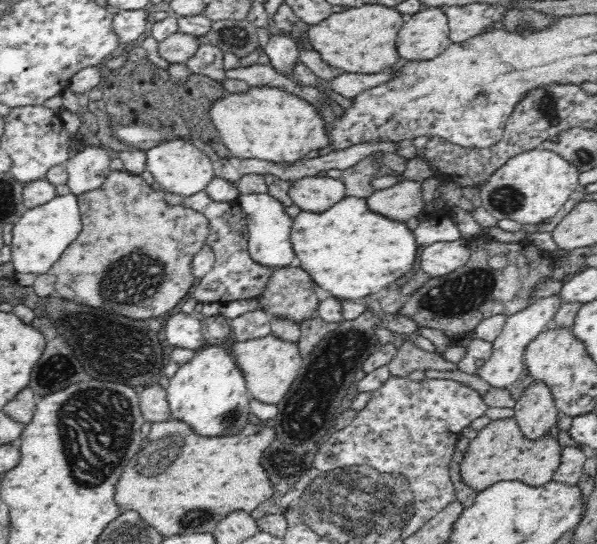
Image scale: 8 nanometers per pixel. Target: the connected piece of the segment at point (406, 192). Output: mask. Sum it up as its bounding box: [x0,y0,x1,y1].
[366,179,423,223]

